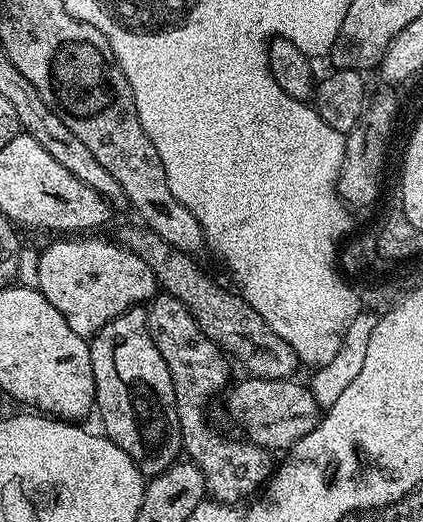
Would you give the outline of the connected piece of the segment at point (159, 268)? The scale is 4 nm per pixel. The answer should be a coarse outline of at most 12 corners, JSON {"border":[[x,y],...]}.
{"border":[[145,226],[120,237],[161,291],[250,376],[288,380],[298,355],[241,295]]}

